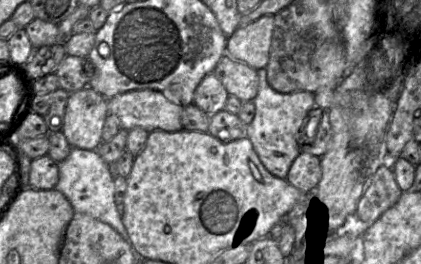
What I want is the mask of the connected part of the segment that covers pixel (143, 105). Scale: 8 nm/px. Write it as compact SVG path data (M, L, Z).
M144 89L117 94L108 99L108 110L110 114L118 117L121 128L126 130L141 127L148 132L176 132L183 129L183 106L169 101L161 91Z

